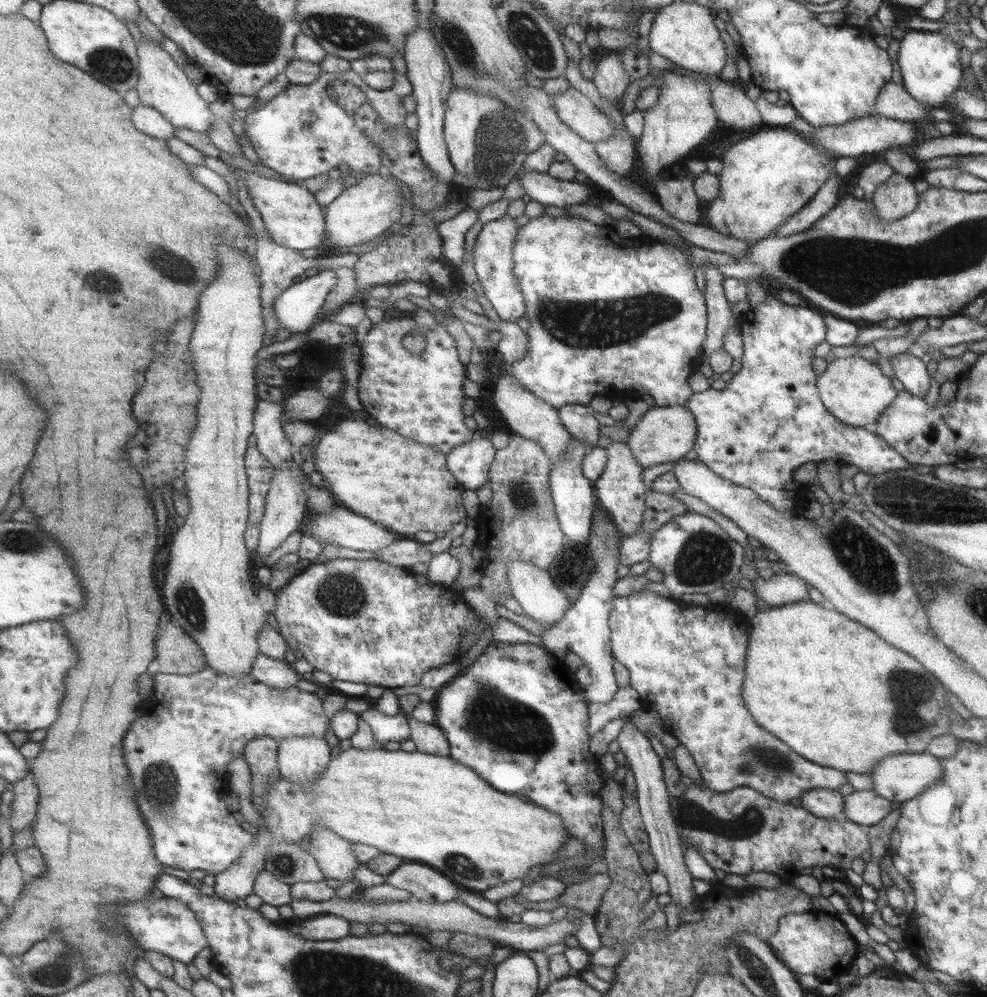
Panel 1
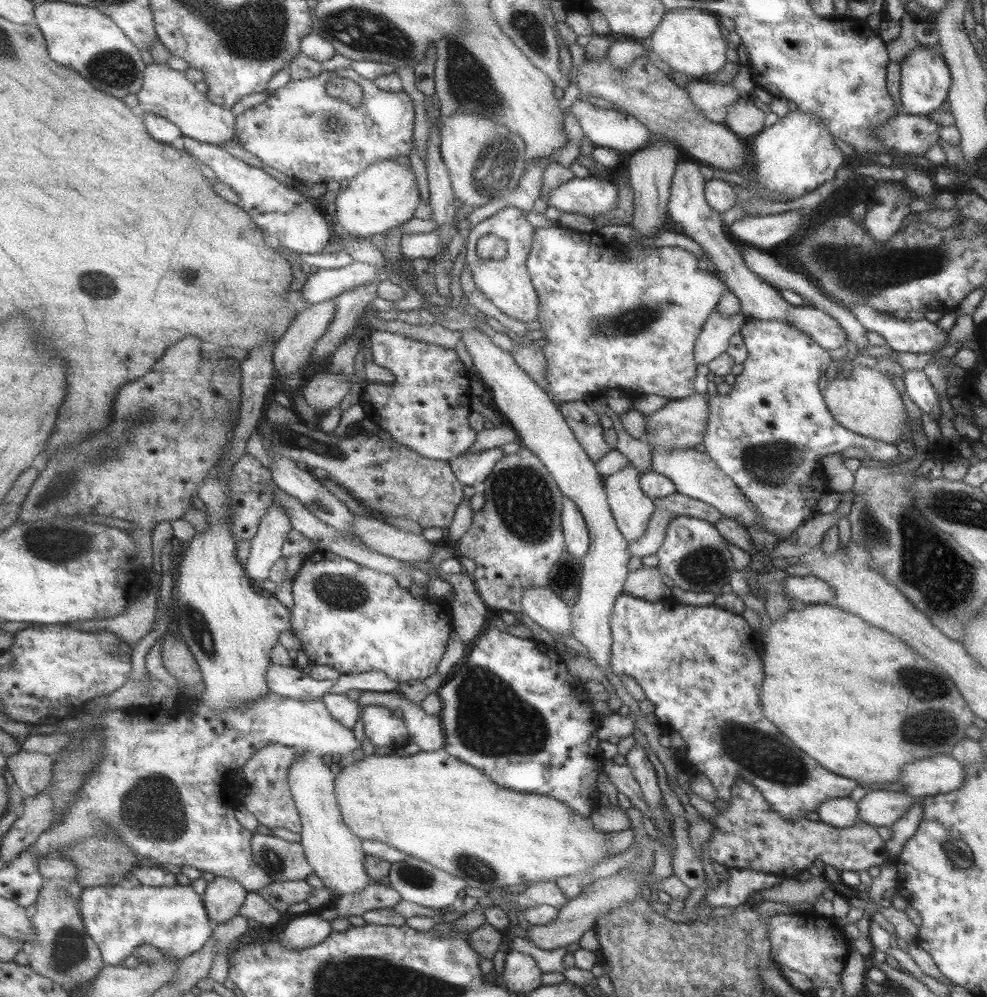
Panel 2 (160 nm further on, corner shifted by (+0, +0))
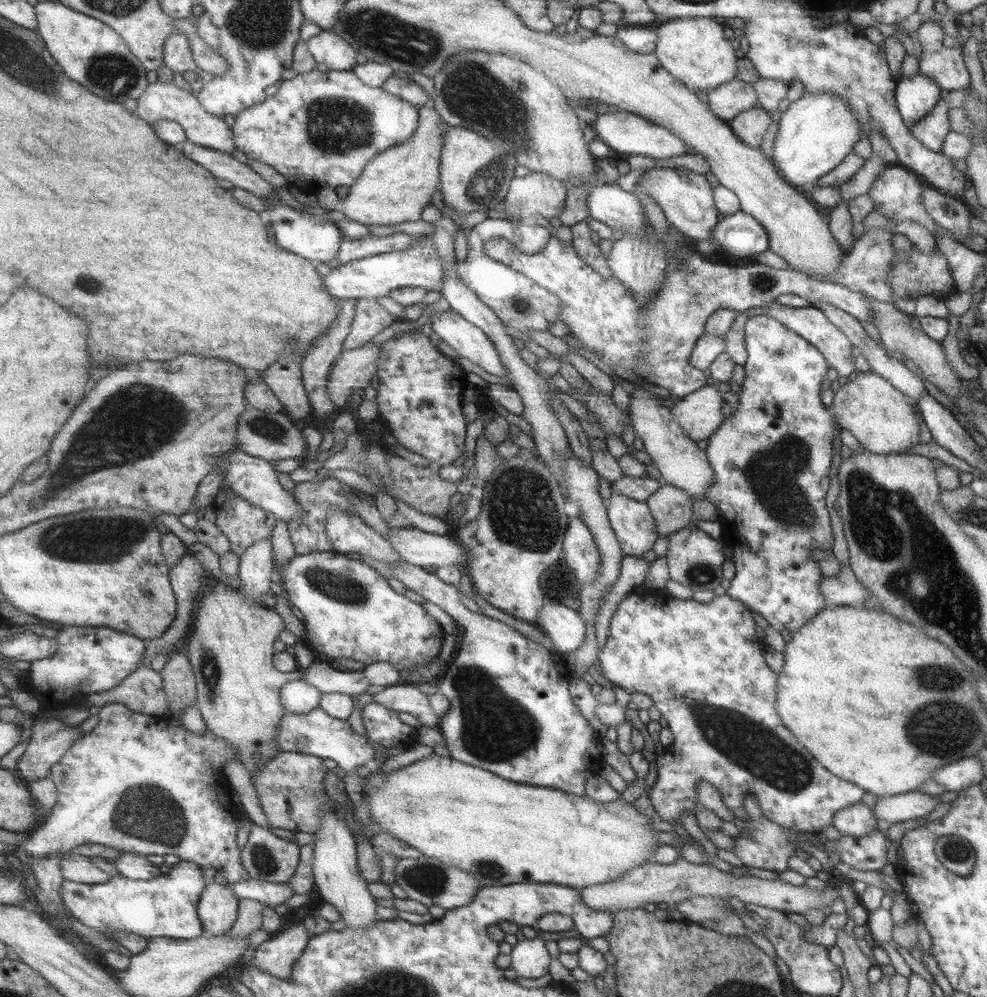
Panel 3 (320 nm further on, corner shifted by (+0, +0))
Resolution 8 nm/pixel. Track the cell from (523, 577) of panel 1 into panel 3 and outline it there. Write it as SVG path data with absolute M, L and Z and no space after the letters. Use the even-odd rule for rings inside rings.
M558 602L544 603L536 624L542 634L551 639L560 656L573 652L583 642L584 620L575 610Z

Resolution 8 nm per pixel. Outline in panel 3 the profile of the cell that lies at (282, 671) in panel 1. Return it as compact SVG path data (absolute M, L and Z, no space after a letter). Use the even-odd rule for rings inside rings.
M303 678L288 682L282 690L286 712L309 714L320 707L322 692Z

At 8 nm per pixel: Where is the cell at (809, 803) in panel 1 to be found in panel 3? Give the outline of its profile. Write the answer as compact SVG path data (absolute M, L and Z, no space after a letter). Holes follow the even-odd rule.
M863 803L852 804L834 813L832 826L841 835L859 838L869 834L872 830L878 830L878 818Z

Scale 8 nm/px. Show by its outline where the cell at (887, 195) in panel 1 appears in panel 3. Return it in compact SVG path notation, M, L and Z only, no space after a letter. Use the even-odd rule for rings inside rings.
M865 229L863 236L854 241L854 245L842 258L840 267L836 270L835 282L865 294L879 302L894 302L890 283L890 270L894 259L894 250L890 247L891 233L887 229Z

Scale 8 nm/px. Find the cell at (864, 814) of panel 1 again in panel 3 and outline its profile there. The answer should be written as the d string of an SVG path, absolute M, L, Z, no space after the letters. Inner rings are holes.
M907 792L891 797L877 798L873 814L878 818L878 830L885 833L895 822L920 818L921 820L940 802L936 796L923 792Z

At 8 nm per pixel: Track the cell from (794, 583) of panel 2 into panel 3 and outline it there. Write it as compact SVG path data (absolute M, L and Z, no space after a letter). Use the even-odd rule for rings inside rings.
M841 565L839 573L834 577L821 578L819 592L825 599L825 607L829 608L861 607L869 597L869 591L855 579L849 565Z

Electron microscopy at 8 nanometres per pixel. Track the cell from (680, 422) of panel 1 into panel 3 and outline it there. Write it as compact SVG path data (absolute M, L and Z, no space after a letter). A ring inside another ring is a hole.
M715 383L705 384L682 396L669 410L691 440L703 440L711 436L724 419L721 414L721 395L722 392L717 390Z

